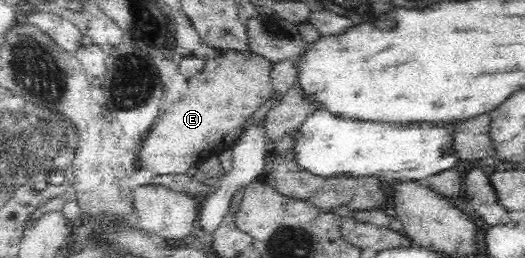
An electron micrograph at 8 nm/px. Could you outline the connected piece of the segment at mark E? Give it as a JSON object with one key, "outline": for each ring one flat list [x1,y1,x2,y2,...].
{"outline":[[221,50,219,57,205,59,205,66,197,76,188,78,189,94,179,102,164,108,162,116,148,131,139,151,140,168,153,170,156,174,183,174,209,156,218,156,229,150,241,136,243,124,255,114,255,110,272,96,271,84,273,62,252,53,238,54,235,50]]}

